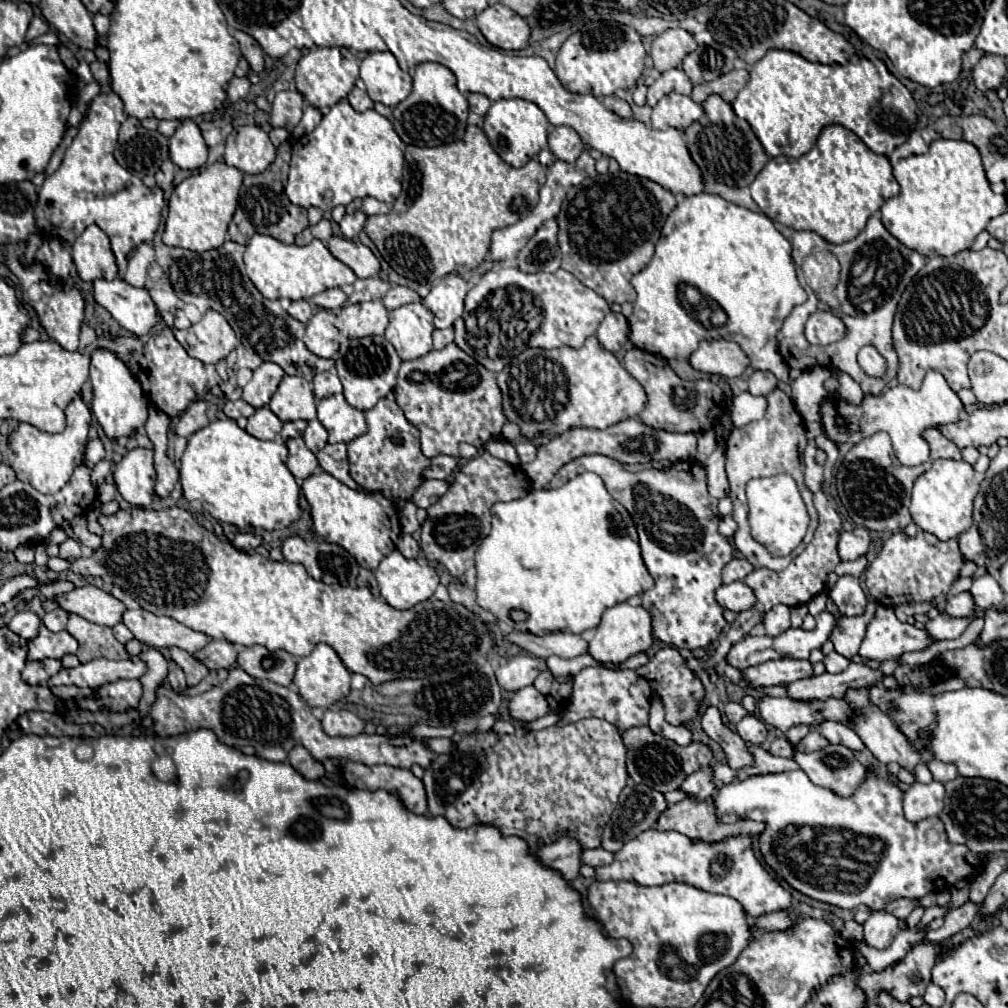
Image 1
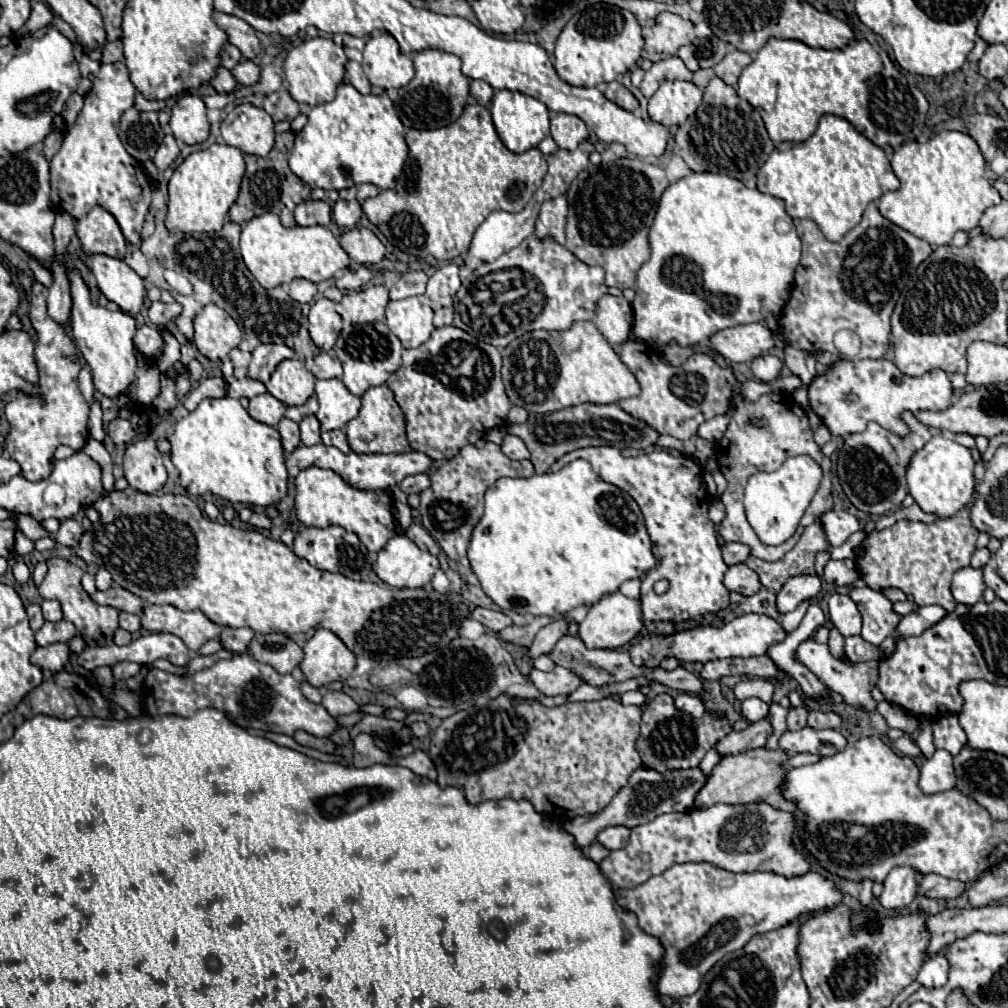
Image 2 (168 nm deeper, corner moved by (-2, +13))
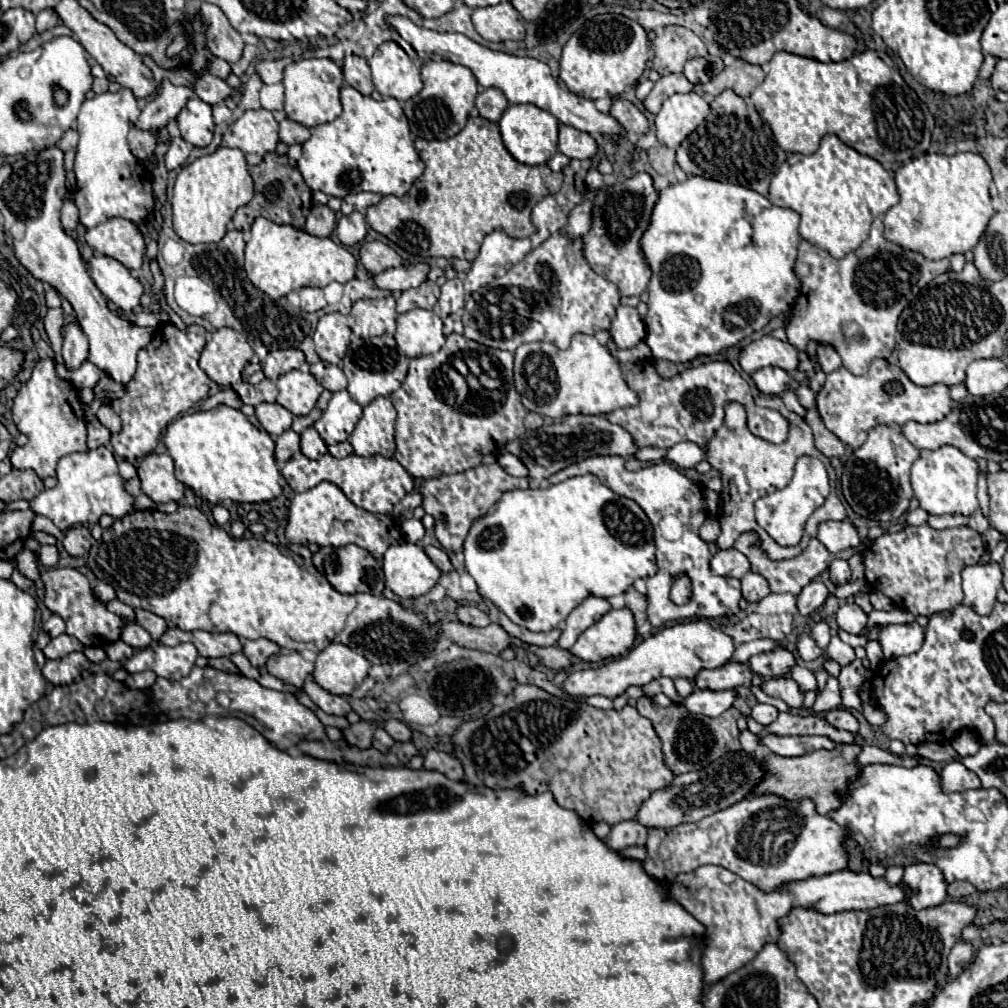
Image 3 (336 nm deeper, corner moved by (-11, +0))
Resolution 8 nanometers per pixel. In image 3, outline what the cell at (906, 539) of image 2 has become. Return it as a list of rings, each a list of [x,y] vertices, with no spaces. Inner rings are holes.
[[[928,524],[906,526],[902,532],[878,536],[864,552],[866,580],[872,590],[882,592],[898,608],[904,608],[914,616],[950,612],[962,602],[962,568],[978,564],[982,552],[982,536],[968,526],[950,530],[934,530]]]

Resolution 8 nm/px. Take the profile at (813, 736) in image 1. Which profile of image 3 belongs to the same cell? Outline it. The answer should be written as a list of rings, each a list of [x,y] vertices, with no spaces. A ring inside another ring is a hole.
[[[834,708],[834,710],[826,712],[824,718],[826,718],[834,728],[858,732],[858,720],[856,720],[856,716],[854,716],[850,710],[846,710],[846,708]]]

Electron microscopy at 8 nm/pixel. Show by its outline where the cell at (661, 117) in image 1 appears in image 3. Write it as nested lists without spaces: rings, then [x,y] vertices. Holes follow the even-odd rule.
[[[674,94],[664,100],[662,110],[656,114],[656,136],[664,146],[676,148],[708,114],[710,106],[700,94]]]

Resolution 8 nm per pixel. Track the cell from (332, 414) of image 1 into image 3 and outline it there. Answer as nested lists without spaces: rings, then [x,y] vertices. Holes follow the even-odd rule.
[[[340,390],[332,394],[328,408],[322,412],[320,420],[314,422],[314,428],[326,444],[346,442],[360,416],[362,406],[354,402],[346,390]]]

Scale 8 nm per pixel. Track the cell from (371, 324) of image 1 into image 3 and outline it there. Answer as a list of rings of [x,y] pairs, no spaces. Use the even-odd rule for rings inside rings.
[[[378,298],[378,300],[358,300],[352,306],[349,317],[352,319],[353,333],[363,339],[394,334],[396,330],[396,310],[394,298]]]

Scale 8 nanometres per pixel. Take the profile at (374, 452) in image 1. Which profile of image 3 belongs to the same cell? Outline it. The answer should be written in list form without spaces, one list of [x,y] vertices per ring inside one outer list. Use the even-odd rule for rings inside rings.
[[[384,396],[374,398],[368,406],[364,406],[362,418],[354,426],[354,432],[350,434],[354,454],[358,456],[382,454],[386,458],[392,458],[396,450],[394,422],[396,422],[396,410],[390,398]]]

